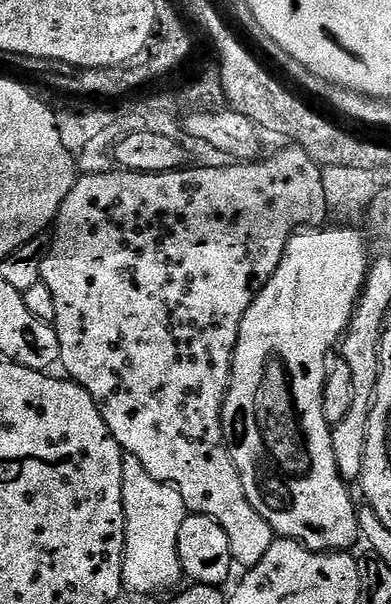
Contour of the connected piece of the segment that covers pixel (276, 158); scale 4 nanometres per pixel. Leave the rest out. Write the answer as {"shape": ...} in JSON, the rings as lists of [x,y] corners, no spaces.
{"shape":[[[292,144],[289,150],[280,150],[269,158],[263,158],[228,164],[232,166],[200,166],[197,170],[177,168],[165,170],[162,174],[109,172],[77,177],[72,191],[66,196],[66,200],[56,213],[54,229],[51,231],[52,242],[50,238],[44,263],[40,266],[40,281],[43,289],[47,297],[54,300],[54,325],[60,345],[59,365],[64,366],[65,370],[63,373],[92,397],[106,428],[112,433],[112,439],[119,444],[125,455],[139,460],[142,468],[146,468],[146,472],[150,472],[154,480],[158,480],[164,486],[174,487],[191,513],[204,514],[222,527],[230,540],[233,563],[237,567],[244,566],[243,568],[256,567],[262,560],[262,556],[270,552],[274,531],[265,518],[258,516],[250,500],[246,500],[246,488],[242,488],[240,473],[234,460],[228,455],[228,446],[224,442],[220,413],[232,379],[234,348],[240,325],[250,304],[261,288],[274,276],[286,252],[288,241],[301,228],[309,224],[323,223],[324,213],[329,213],[330,210],[326,192],[322,188],[321,163],[317,162],[307,150]]]}

